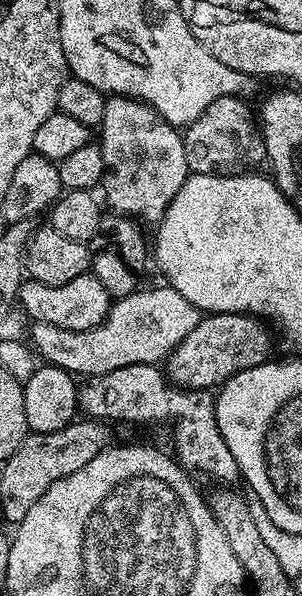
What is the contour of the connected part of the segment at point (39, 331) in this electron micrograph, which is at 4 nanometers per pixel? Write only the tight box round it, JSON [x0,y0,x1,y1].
[29,287,201,379]

